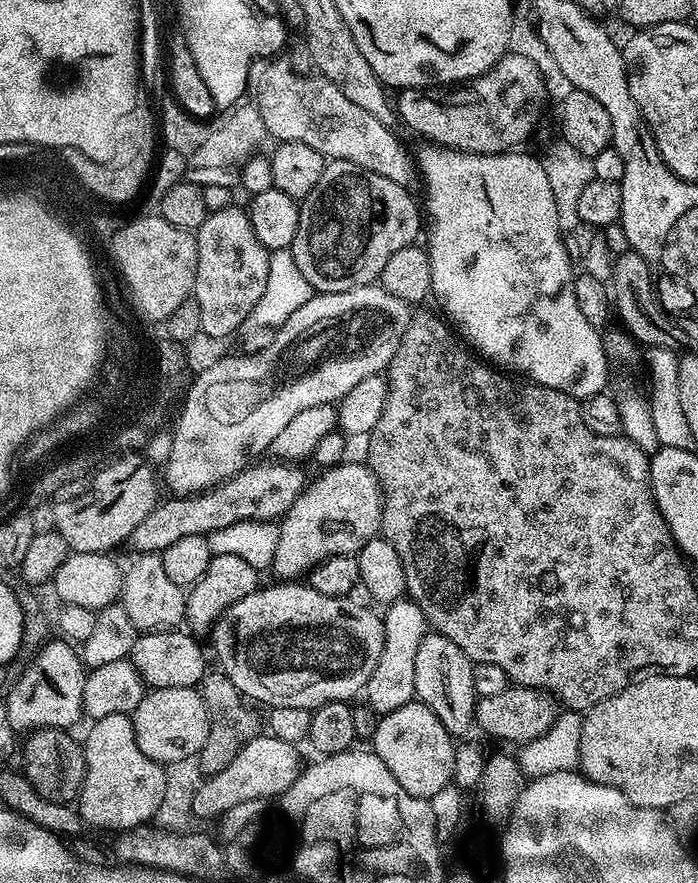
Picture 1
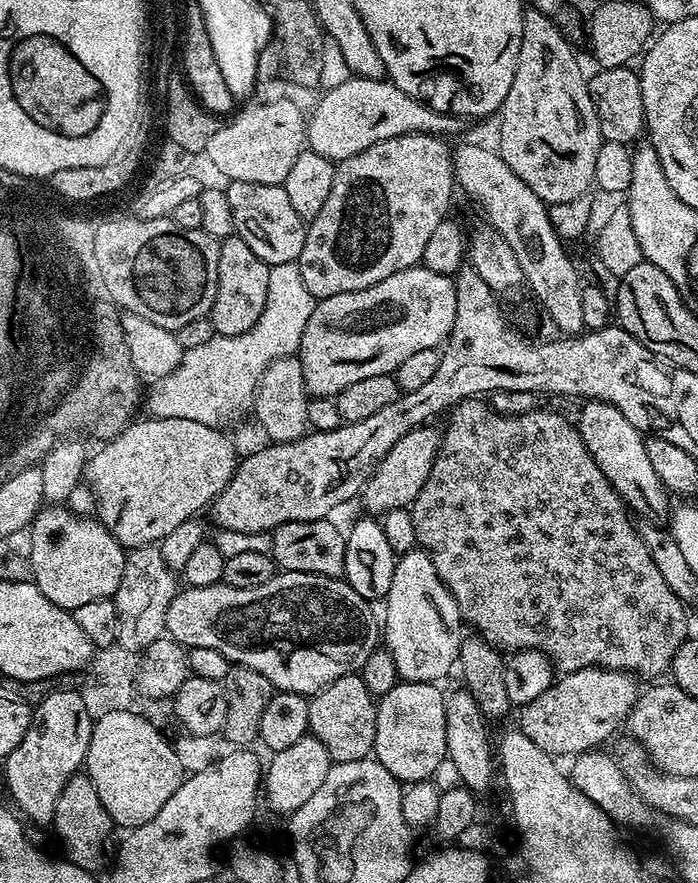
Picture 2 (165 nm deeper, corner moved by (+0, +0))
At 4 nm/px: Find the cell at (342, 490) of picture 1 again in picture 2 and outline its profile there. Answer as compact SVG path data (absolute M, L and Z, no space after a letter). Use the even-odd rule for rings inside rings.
M421 426L410 430L406 438L402 438L382 458L376 467L376 473L365 484L362 501L369 508L369 513L383 514L395 508L408 508L418 498L422 486L426 486L426 478L430 478L430 470L434 466L442 443L442 432L436 426Z

